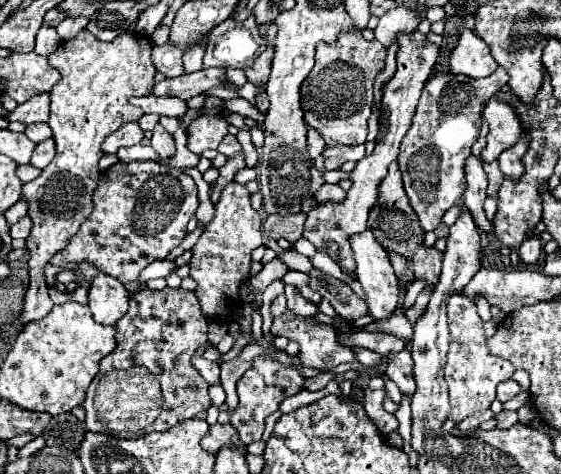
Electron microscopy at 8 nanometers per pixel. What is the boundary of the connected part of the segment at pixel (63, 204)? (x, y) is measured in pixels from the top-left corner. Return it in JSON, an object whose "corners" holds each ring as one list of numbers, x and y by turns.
{"corners":[[81,29,73,39,63,41,49,55,49,63,61,71,61,83,51,91,49,117,57,155,35,181,23,185,23,197,29,201,33,229,27,237,29,289,17,321,17,331,23,331,27,323,45,317,51,311,53,301,47,293,43,269,57,251,67,247,69,237,79,231,79,225,91,211,91,193,99,179,97,163,103,155,101,143,123,123,141,119,143,111,129,105,129,97,149,95,155,83,151,41,127,31,117,35,111,43,103,43,95,35,89,35,87,29]]}

